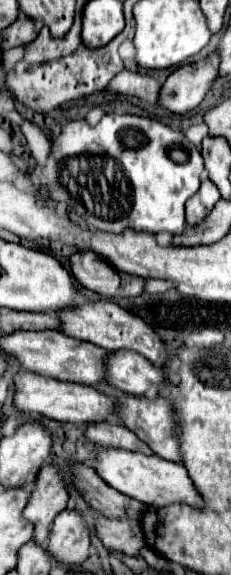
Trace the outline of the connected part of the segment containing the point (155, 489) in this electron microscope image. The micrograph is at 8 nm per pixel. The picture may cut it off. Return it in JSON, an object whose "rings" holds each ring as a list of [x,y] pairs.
{"rings":[[[96,447],[94,457],[94,469],[100,473],[100,477],[114,487],[116,491],[146,503],[146,505],[172,505],[172,503],[188,503],[194,507],[202,507],[202,499],[198,491],[194,489],[194,483],[190,481],[186,469],[182,465],[176,465],[174,461],[166,461],[158,455],[144,455],[144,453],[130,453],[126,449],[104,449]]]}

